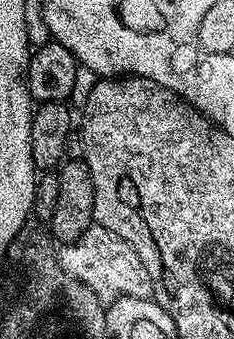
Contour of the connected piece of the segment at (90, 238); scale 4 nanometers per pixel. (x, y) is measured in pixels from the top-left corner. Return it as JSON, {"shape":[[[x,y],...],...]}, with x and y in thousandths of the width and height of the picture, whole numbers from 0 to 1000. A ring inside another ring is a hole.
{"shape":[[[393,664],[316,720],[274,720],[252,729],[256,779],[278,805],[329,835],[359,835],[397,850],[449,844],[457,876],[483,879],[624,879],[650,864],[650,820],[624,802],[590,743],[521,708],[521,696],[487,696],[432,667]]]}

